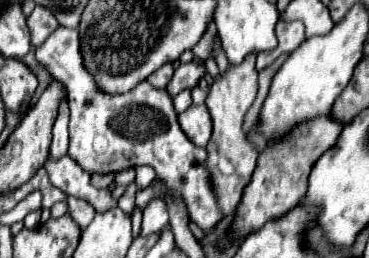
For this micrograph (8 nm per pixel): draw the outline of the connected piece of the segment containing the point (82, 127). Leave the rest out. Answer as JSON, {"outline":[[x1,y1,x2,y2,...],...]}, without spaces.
{"outline":[[58,26,42,46,34,48,36,60,68,88,68,102,70,102,70,146,68,154,90,174,108,174,108,172,122,172,126,168,134,168,138,164,148,164,156,170,156,176,164,180,172,190,176,190,188,208,190,218,202,228,208,230,220,220,220,210,216,206,216,198,210,188,210,176,204,168,206,160,206,150,194,146,184,132,178,126,178,114,172,106,172,98,168,96,166,90,158,90,150,86,146,80,140,82,130,94,102,94,96,84,92,82,92,74,86,72,80,56,80,40,78,40,78,30]]}

